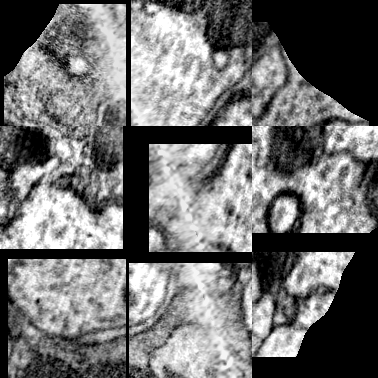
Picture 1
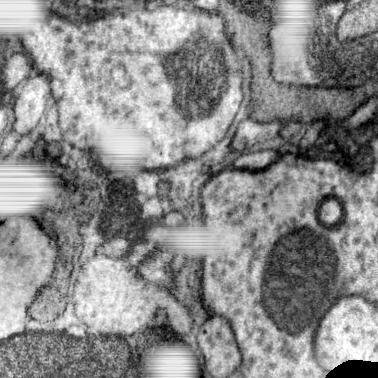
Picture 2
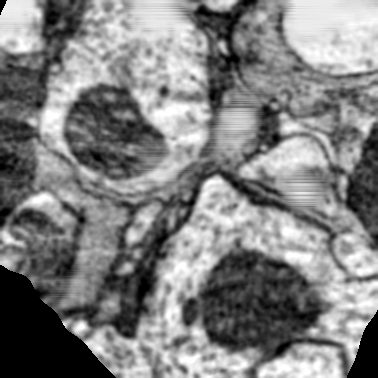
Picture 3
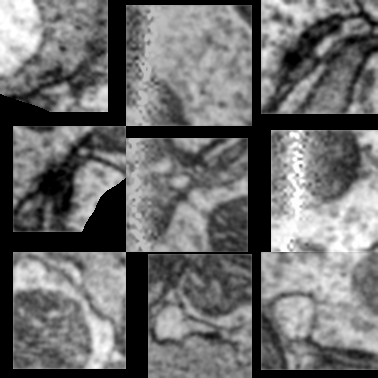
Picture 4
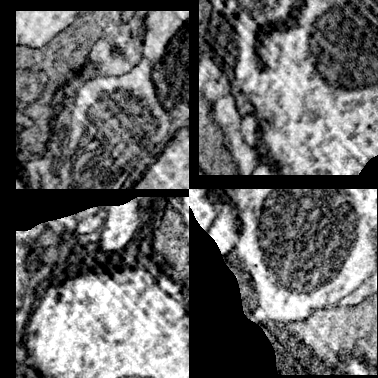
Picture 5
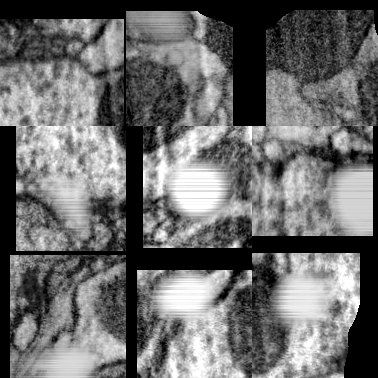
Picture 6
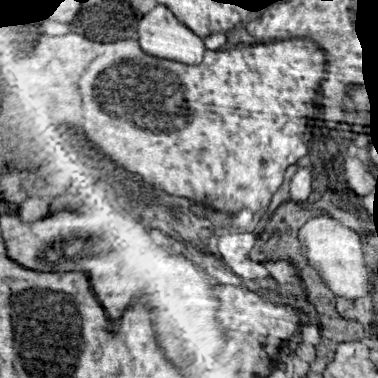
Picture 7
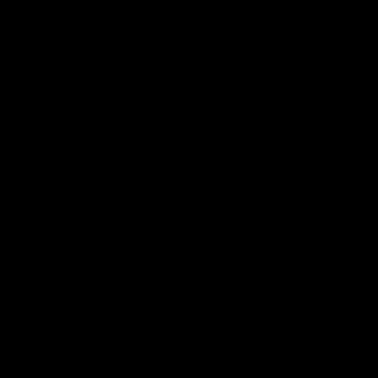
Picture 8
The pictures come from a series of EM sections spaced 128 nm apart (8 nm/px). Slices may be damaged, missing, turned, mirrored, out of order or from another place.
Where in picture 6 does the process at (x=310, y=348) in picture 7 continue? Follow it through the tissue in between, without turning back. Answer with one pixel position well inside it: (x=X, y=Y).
(x=59, y=317)

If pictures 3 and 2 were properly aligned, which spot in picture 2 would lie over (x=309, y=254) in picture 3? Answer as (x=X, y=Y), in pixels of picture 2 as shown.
(x=236, y=308)

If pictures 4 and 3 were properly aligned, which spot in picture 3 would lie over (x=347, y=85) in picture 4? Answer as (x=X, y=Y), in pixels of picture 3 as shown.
(x=70, y=260)

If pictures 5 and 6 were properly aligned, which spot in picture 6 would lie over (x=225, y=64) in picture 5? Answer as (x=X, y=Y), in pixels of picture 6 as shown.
(x=243, y=162)

